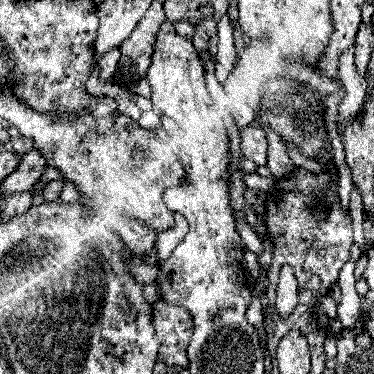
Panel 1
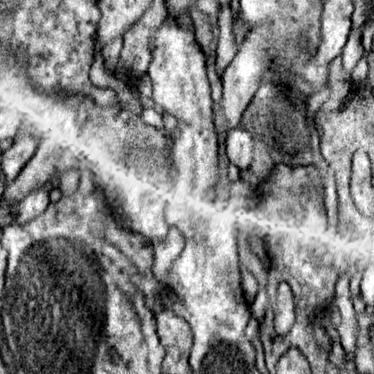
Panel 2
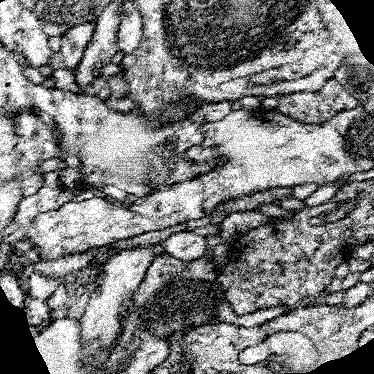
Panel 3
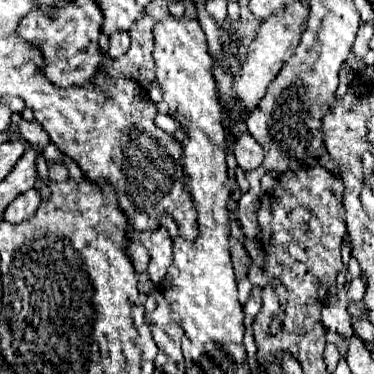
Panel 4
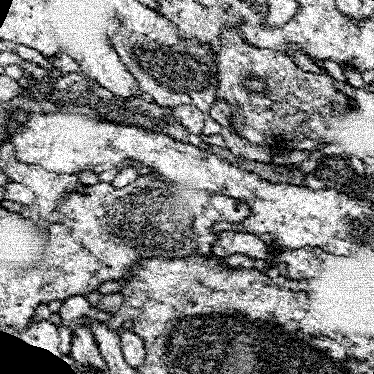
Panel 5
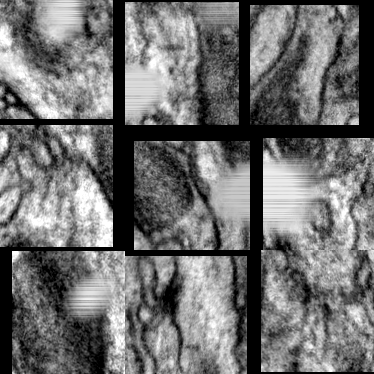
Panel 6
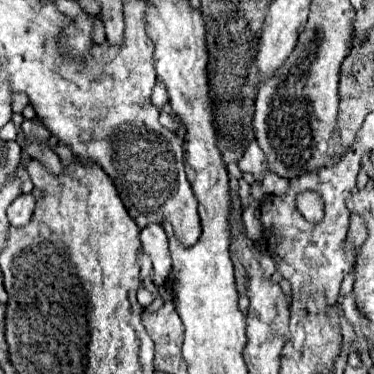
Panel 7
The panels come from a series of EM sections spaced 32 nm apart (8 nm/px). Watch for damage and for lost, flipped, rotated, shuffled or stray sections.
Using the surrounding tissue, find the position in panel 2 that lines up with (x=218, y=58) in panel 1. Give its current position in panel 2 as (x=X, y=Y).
(x=218, y=51)

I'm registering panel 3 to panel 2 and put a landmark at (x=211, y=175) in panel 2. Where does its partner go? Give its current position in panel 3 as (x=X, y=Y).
(x=193, y=211)

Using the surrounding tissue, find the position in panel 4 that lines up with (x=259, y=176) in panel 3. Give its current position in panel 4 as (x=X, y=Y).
(x=217, y=253)

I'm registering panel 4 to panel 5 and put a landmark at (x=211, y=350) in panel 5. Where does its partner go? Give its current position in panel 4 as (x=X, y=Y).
(x=49, y=283)

